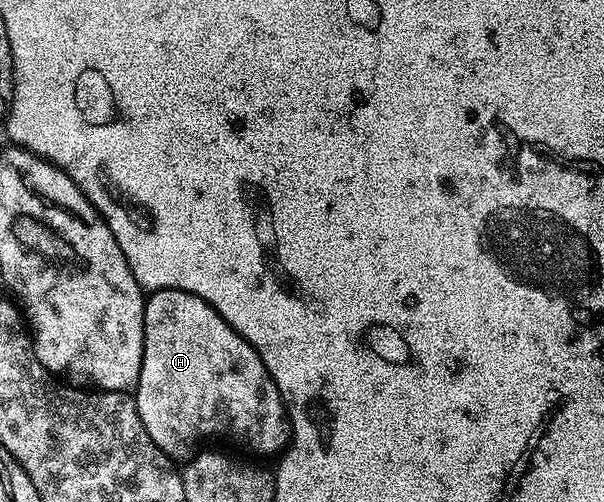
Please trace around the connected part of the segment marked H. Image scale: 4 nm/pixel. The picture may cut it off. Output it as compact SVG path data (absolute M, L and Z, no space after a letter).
M162 288L156 292L151 292L146 297L143 305L143 361L141 362L139 385L133 389L133 395L137 410L141 414L141 422L145 426L145 430L149 430L149 438L153 438L153 442L157 442L159 449L166 456L172 458L178 458L178 456L183 456L182 458L190 457L193 452L191 447L194 446L195 439L198 436L219 436L222 432L229 439L236 440L237 443L244 444L245 447L252 448L255 452L276 451L275 453L278 453L286 448L289 443L287 410L283 406L283 399L269 374L269 370L265 370L265 362L261 362L257 350L253 346L249 346L249 342L245 342L245 338L241 338L241 334L237 334L237 330L233 330L229 326L229 322L225 322L225 318L221 318L221 314L217 314L217 310L213 306L209 306L209 302L205 302L185 290Z

